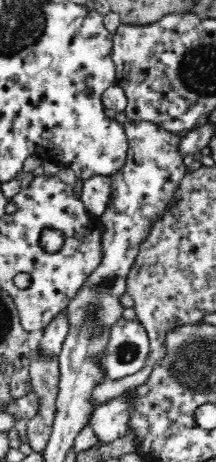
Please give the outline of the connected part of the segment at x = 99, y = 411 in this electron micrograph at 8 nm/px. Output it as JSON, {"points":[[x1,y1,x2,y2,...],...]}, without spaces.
{"points":[[130,388,122,395,112,397,106,403,98,405,90,421,98,439,108,443,124,435,129,430,132,411,136,411,136,404,140,399,137,388]]}

